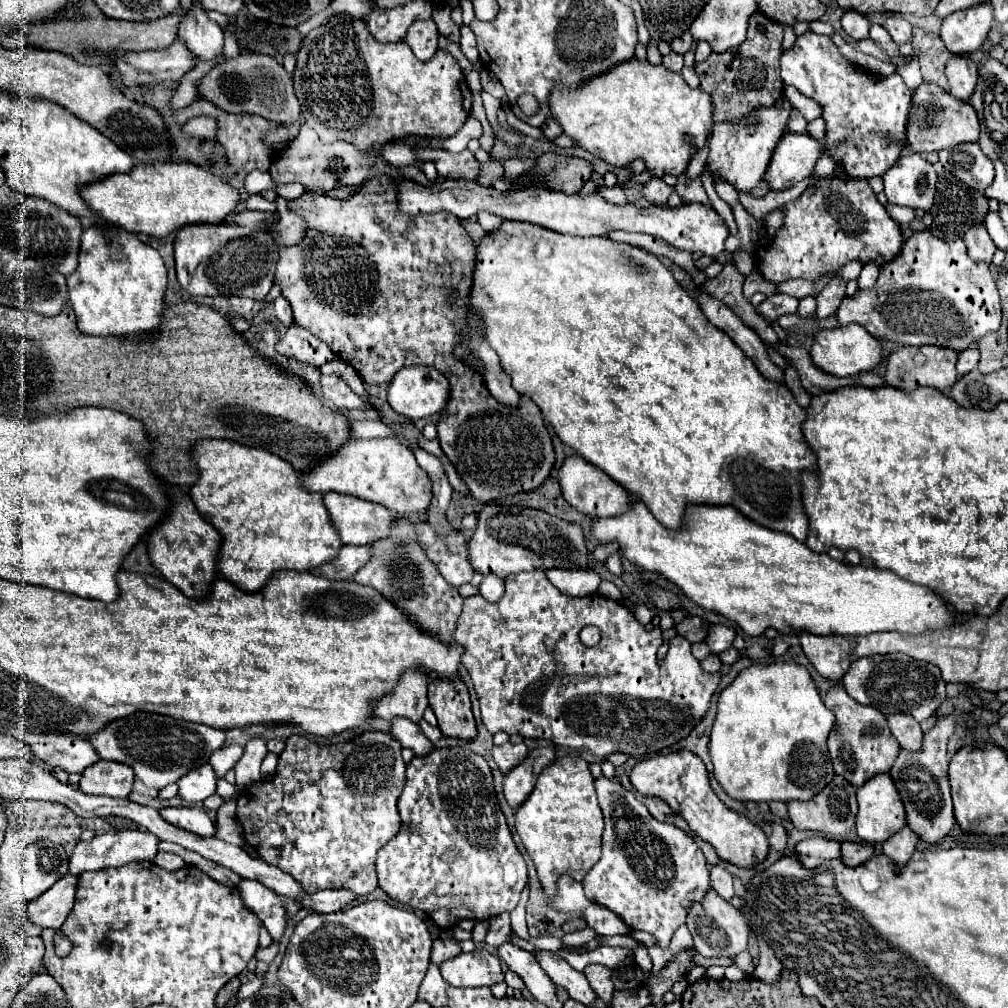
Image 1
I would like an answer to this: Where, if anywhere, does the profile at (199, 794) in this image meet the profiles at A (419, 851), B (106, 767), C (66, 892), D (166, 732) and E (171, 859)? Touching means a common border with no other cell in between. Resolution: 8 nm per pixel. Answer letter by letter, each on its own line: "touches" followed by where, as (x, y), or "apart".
A: apart
B: apart
C: apart
D: touches (192, 770)
E: apart

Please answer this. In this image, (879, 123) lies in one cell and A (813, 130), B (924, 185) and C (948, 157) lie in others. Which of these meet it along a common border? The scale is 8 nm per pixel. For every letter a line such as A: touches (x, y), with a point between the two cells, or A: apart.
A: touches (824, 128)
B: touches (894, 163)
C: apart

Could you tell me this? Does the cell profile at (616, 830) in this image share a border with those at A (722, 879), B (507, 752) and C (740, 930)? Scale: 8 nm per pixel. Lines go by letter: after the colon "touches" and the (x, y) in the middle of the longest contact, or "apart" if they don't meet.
A: touches (710, 877)
B: apart
C: touches (694, 903)

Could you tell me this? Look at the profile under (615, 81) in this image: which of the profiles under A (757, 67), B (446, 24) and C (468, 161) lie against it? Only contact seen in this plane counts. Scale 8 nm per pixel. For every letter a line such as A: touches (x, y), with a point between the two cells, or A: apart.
A: touches (712, 102)
B: apart
C: apart

